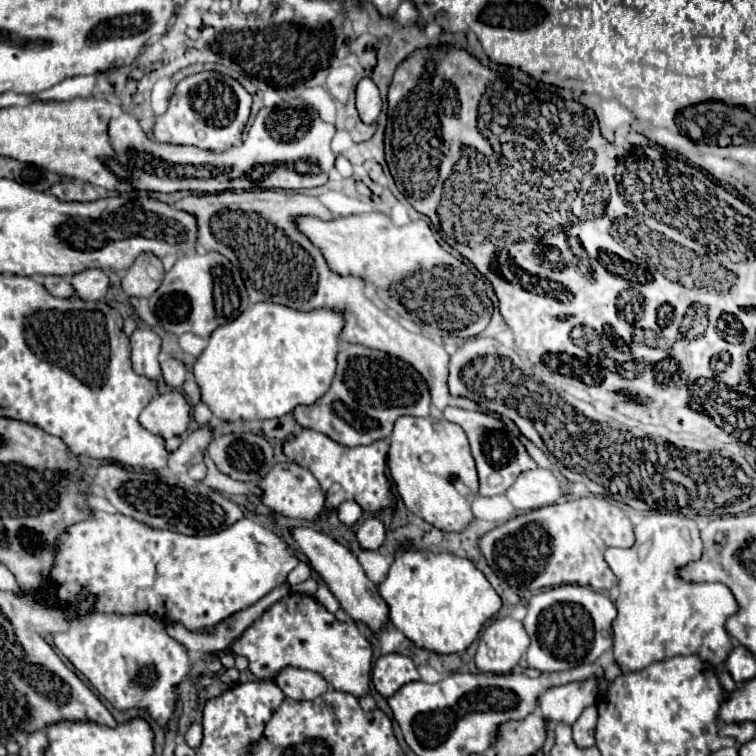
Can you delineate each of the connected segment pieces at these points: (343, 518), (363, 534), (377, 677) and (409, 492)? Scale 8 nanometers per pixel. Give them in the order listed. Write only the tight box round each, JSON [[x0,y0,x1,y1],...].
[[338,502,362,528],[356,518,384,552],[372,654,420,696],[388,416,478,532]]

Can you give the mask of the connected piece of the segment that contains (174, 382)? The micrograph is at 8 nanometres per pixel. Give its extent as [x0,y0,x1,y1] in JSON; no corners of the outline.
[160,356,186,388]

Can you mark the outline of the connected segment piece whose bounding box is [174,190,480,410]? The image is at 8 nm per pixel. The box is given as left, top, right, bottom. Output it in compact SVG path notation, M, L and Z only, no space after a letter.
M242 190L242 192L220 192L220 194L190 194L186 198L182 198L180 202L174 204L180 210L192 212L198 218L198 240L200 244L208 250L208 252L218 252L222 256L226 256L234 268L238 268L242 274L246 274L246 290L252 302L274 302L274 304L282 304L294 310L302 310L302 312L312 312L316 308L332 308L336 312L340 312L344 316L344 328L340 332L340 342L352 342L352 344L362 344L366 348L374 348L374 350L382 350L390 356L396 356L404 362L410 362L416 372L422 374L422 378L428 384L428 390L432 394L432 406L436 406L438 410L444 410L448 406L458 406L464 410L480 410L480 406L472 400L464 400L464 398L452 398L446 386L448 380L448 354L442 346L434 344L432 340L428 340L422 334L414 334L408 332L402 324L398 324L396 320L392 320L386 312L382 312L380 308L376 308L362 292L364 282L354 278L354 276L338 276L334 274L322 252L300 232L296 232L296 226L292 224L292 216L298 214L312 214L318 216L322 220L330 220L332 214L312 196L306 198L298 198L298 192L288 192L288 190Z

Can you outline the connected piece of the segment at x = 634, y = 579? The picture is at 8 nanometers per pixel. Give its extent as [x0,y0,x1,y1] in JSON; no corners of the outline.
[604,512,738,672]

